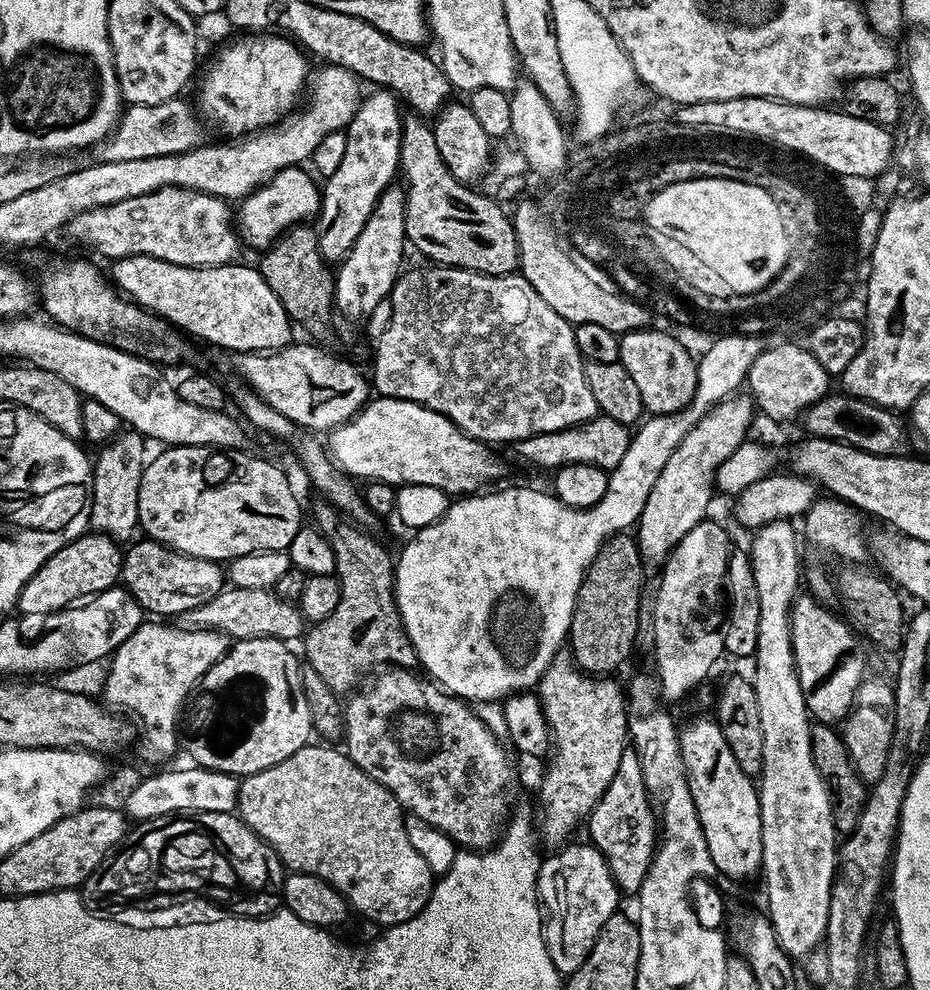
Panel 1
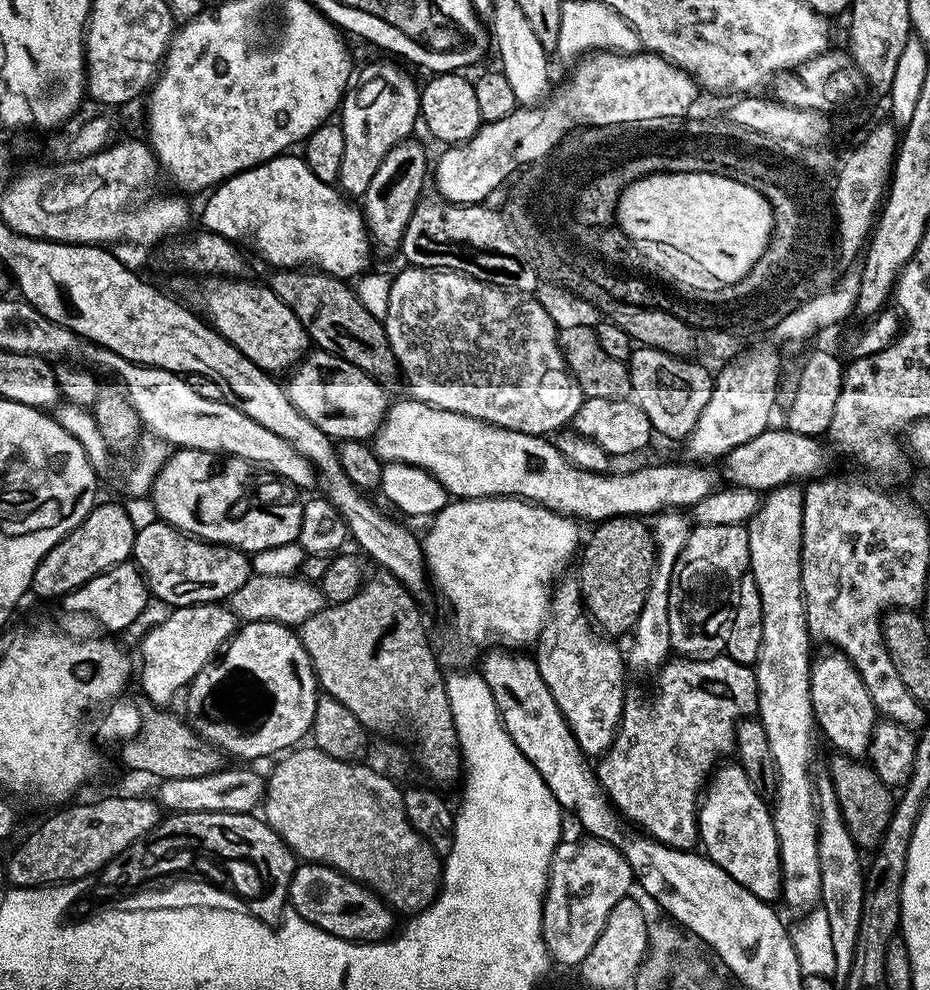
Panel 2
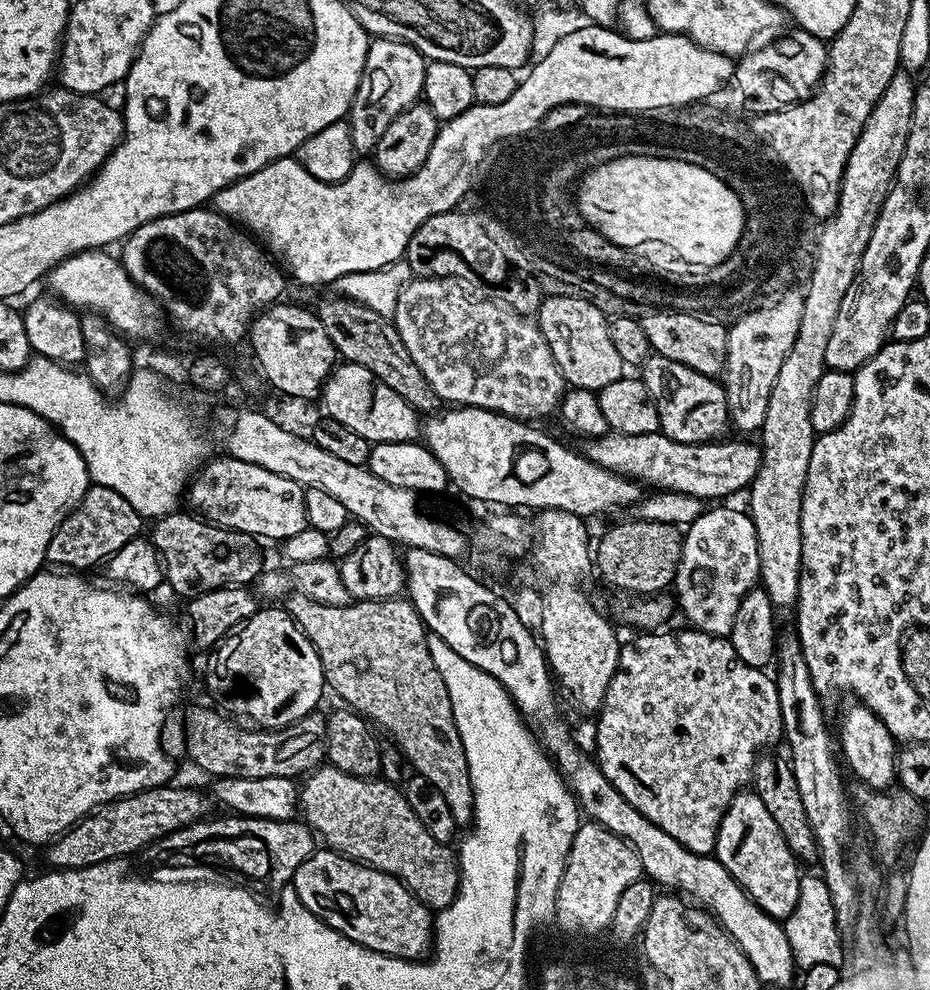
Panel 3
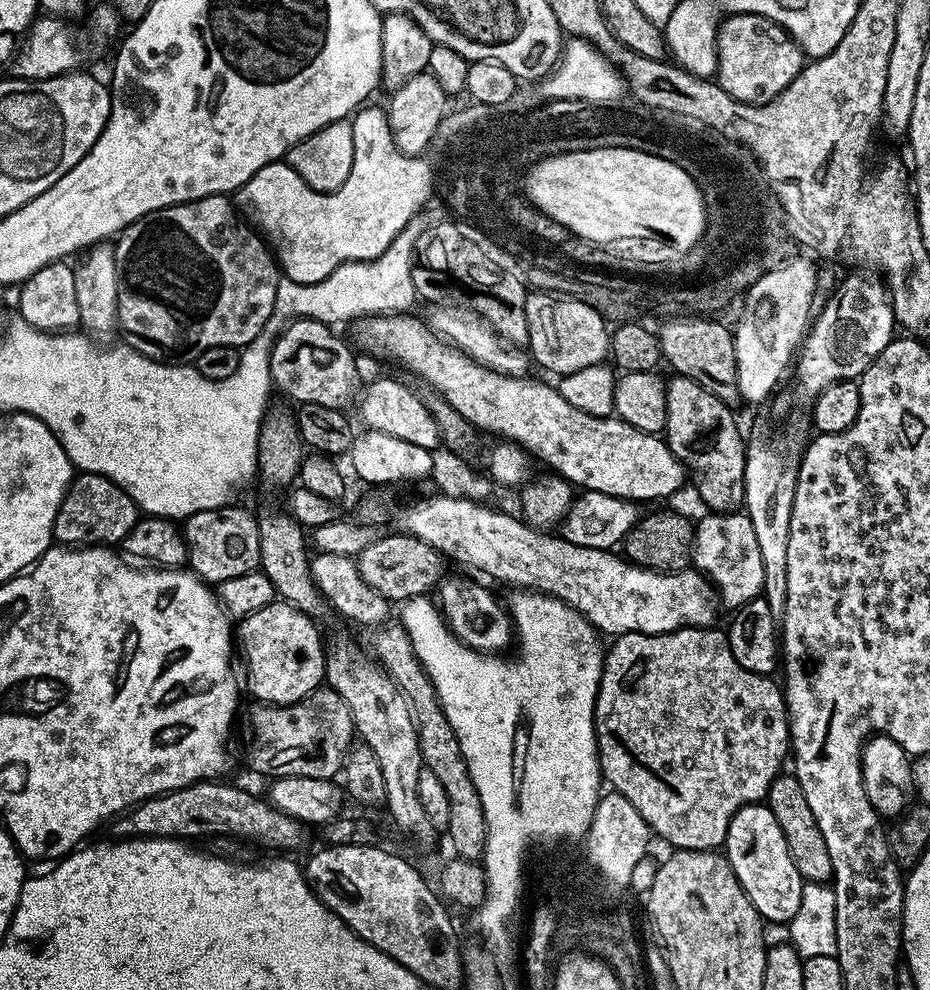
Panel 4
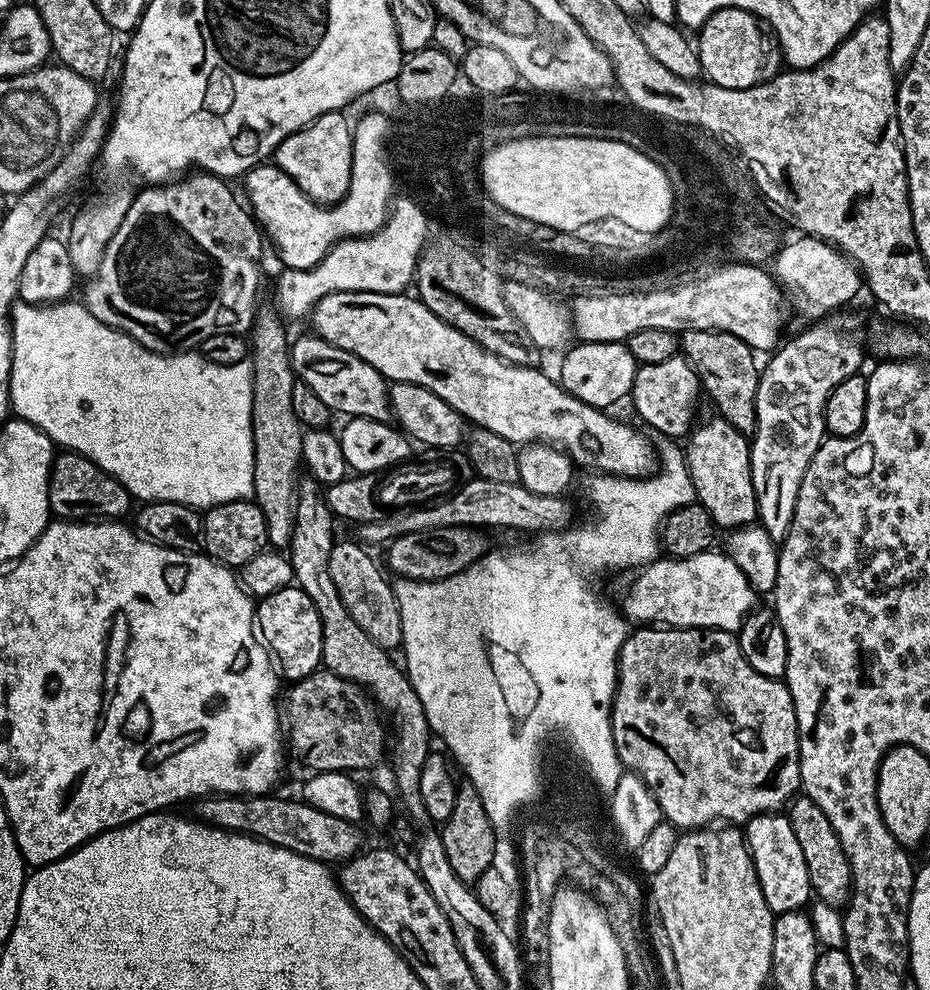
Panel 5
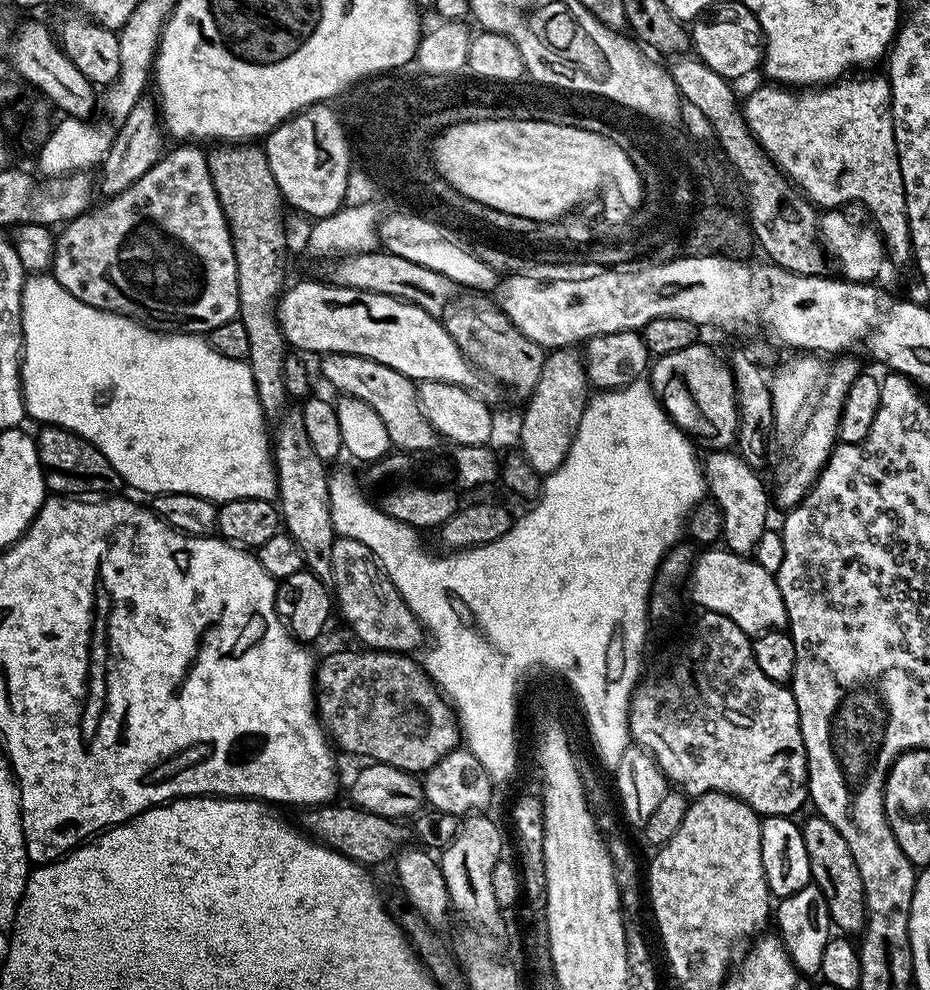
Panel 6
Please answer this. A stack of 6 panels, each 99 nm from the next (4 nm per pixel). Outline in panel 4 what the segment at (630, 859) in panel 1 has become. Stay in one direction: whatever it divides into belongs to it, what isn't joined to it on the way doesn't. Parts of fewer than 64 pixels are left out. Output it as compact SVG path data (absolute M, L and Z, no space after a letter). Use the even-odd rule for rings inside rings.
M715 627L680 628L676 632L663 632L657 636L628 632L611 641L612 649L607 649L604 657L604 673L600 675L600 689L596 695L596 753L600 756L600 770L615 791L623 794L648 823L649 829L664 840L669 840L676 850L706 852L716 850L728 837L728 824L734 814L745 804L763 801L770 786L781 775L784 755L790 752L790 717L786 707L786 696L775 679L759 676L742 666L728 645L728 637L723 631L715 632Z

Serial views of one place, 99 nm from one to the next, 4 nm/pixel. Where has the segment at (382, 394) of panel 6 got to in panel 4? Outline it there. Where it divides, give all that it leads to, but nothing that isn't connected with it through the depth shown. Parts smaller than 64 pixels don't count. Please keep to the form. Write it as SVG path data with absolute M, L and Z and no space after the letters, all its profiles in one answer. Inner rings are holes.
M294 319L285 323L280 337L270 344L268 353L268 371L272 375L272 383L277 389L284 391L290 399L296 400L297 405L304 403L318 403L336 409L347 409L347 404L357 399L358 384L356 388L356 360L352 352L335 336L333 329L322 321L310 319Z

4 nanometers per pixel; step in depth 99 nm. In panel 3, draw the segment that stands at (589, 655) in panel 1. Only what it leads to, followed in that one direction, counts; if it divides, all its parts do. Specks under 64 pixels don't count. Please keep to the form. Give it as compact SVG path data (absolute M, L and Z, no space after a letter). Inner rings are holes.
M639 518L624 520L604 532L604 537L594 544L594 568L604 575L604 580L620 592L636 592L637 597L647 598L660 594L676 579L678 562L682 554L682 532L677 525L650 522Z

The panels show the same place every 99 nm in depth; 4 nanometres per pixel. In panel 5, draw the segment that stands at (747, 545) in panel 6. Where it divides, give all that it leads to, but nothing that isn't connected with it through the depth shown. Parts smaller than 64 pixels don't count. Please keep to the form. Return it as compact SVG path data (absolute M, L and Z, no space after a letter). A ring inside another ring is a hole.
M721 415L713 417L713 420L701 419L689 431L686 437L688 445L685 443L682 448L696 500L708 511L717 529L731 530L755 525L758 517L749 437L736 430Z

